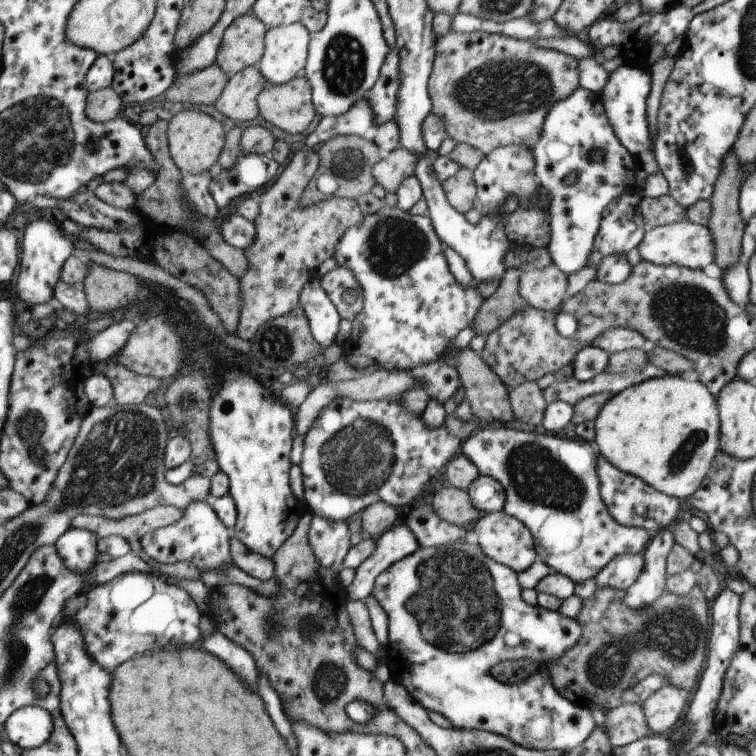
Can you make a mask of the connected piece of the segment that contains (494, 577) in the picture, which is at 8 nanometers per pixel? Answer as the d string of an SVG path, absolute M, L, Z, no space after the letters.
M470 537L461 542L449 544L446 547L427 548L420 546L413 555L399 560L398 563L395 563L374 580L374 589L370 595L378 601L378 604L385 610L386 617L389 618L390 642L385 647L383 664L393 673L415 704L419 704L426 713L432 711L445 717L453 728L469 730L471 732L486 732L487 734L494 733L497 736L505 737L515 745L521 745L523 748L570 751L585 743L597 726L597 720L589 710L580 705L573 704L565 697L562 697L558 690L551 686L551 682L546 679L546 672L544 670L541 673L537 672L537 674L531 673L527 675L523 682L512 684L498 682L495 678L489 676L489 666L493 662L511 660L511 658L531 658L531 662L557 658L557 656L565 655L582 636L582 626L574 619L567 618L559 614L559 612L551 611L550 609L540 608L539 606L527 606L521 600L521 596L519 596L521 592L519 592L517 582L518 580L515 580L513 569L501 566L501 564L491 560L490 557L482 553L479 546Z

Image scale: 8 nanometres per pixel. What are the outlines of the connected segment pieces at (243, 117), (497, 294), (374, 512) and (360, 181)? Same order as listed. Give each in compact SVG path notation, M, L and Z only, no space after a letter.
M255 66L243 68L229 78L222 95L215 100L215 109L235 122L253 120L258 115L258 96L266 86Z
M507 268L500 278L498 288L487 299L482 300L482 305L470 325L477 336L488 335L515 312L527 308L525 300L518 294L519 273L519 270Z
M383 502L371 504L361 512L361 533L364 537L375 539L390 531L396 518L393 506Z
M335 136L327 140L323 145L315 149L319 154L321 167L318 169L319 176L325 175L333 178L337 184L333 197L346 197L355 199L359 194L369 193L373 182L374 165L381 160L381 151L373 140L359 136Z

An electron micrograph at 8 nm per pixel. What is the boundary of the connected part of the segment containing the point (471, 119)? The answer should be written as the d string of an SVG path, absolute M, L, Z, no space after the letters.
M483 32L448 33L436 38L434 49L432 70L427 80L430 113L443 122L447 137L456 144L464 143L479 150L484 159L498 148L515 144L528 150L533 148L542 136L547 112L581 86L575 58L557 50L535 46L532 41Z

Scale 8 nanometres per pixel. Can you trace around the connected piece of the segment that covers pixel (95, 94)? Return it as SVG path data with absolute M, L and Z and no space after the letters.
M112 87L90 92L87 116L96 123L109 123L117 119L123 110L123 103L121 96Z

